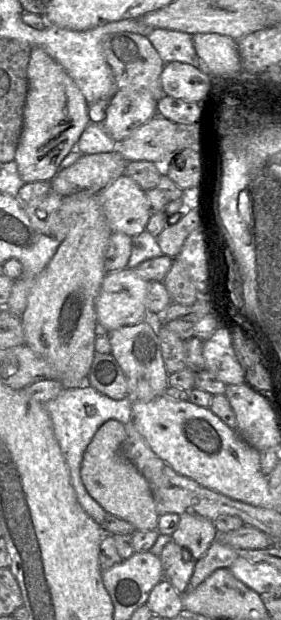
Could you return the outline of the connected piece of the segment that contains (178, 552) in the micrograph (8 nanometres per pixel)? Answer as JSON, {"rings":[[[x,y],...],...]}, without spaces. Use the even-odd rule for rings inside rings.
{"rings":[[[173,540],[167,543],[159,555],[163,569],[163,579],[183,594],[189,585],[197,560],[185,561],[182,558],[182,547]]]}

